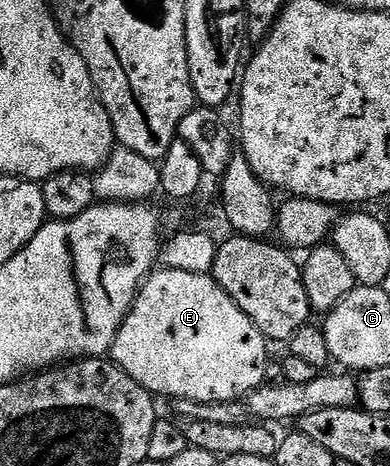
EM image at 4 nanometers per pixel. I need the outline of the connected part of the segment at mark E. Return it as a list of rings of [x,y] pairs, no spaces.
[[[162,267],[141,285],[137,301],[115,338],[111,359],[135,378],[135,382],[158,397],[174,396],[177,402],[193,400],[197,404],[218,404],[248,397],[250,392],[266,383],[266,365],[271,360],[268,346],[265,333],[218,286],[212,275]]]

